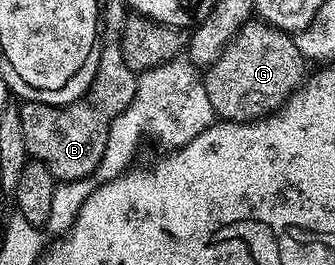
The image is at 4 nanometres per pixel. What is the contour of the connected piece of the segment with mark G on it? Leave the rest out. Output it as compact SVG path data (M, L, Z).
M253 18L243 24L234 39L224 47L222 54L203 73L202 79L215 115L221 121L233 120L244 124L248 120L262 120L272 112L277 112L304 83L306 79L304 67L306 67L304 55L298 50L295 39L289 33L280 32L263 20Z

